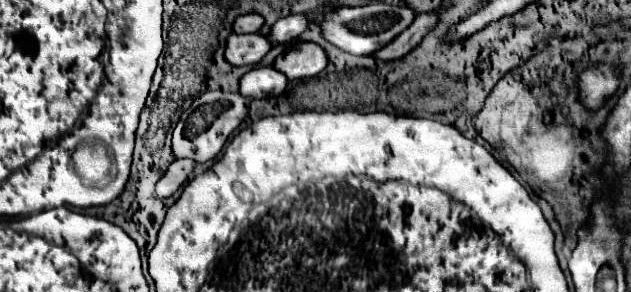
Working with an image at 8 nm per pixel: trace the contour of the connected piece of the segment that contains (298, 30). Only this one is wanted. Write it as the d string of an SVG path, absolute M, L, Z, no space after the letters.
M286 16L286 18L280 18L276 24L272 24L266 38L272 46L276 46L298 38L306 28L308 28L306 16Z

